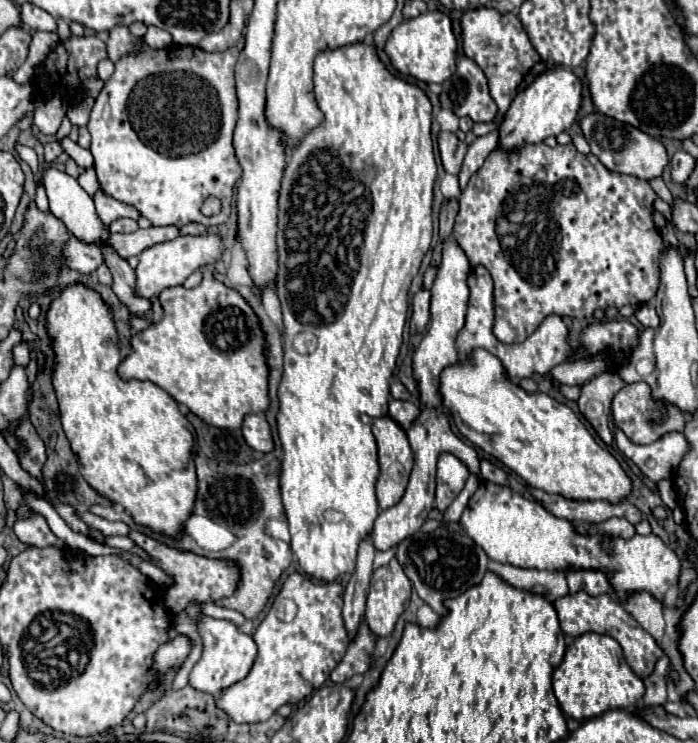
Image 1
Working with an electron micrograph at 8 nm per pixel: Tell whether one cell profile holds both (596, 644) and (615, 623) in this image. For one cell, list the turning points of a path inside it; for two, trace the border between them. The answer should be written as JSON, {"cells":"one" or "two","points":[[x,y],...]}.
{"cells":"two","points":[[571,640],[591,632],[599,633],[600,635],[610,635],[622,647],[626,663],[628,663],[630,669],[640,679],[643,679]]}

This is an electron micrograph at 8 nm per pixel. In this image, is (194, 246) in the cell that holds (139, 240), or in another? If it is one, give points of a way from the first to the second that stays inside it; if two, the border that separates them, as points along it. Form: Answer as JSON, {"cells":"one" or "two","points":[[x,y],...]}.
{"cells":"two","points":[[139,256],[148,247],[153,247],[166,241],[173,241],[181,234]]}

